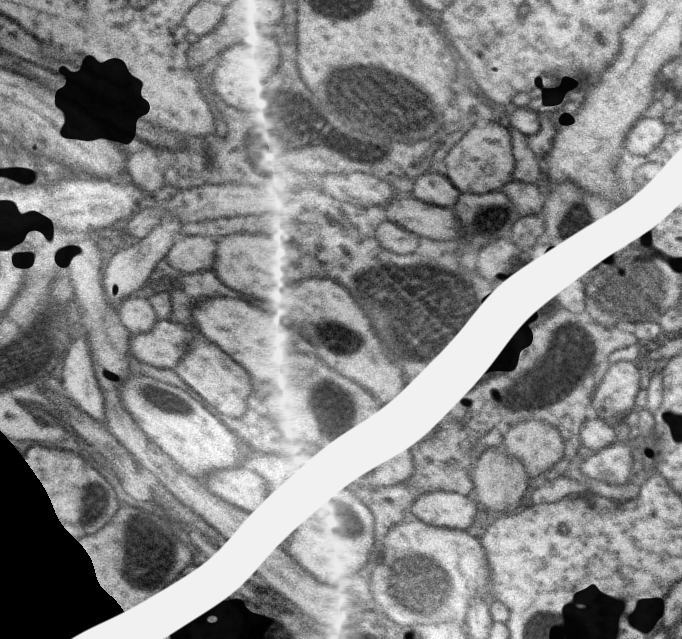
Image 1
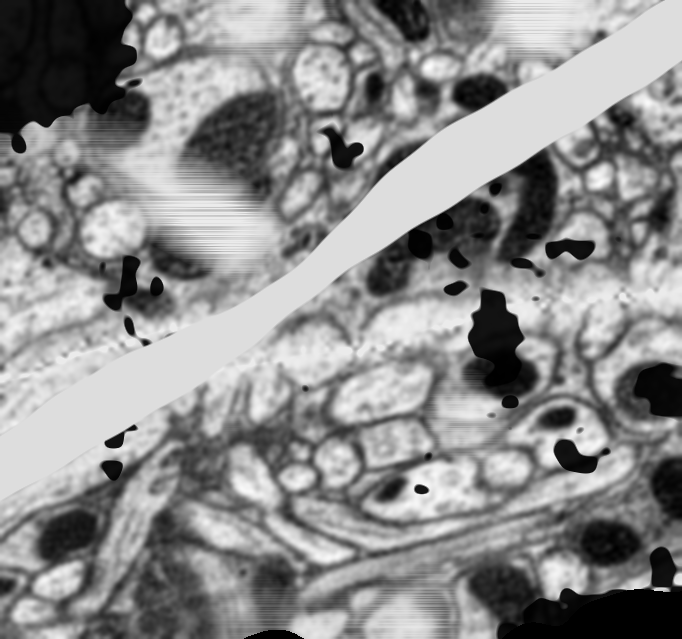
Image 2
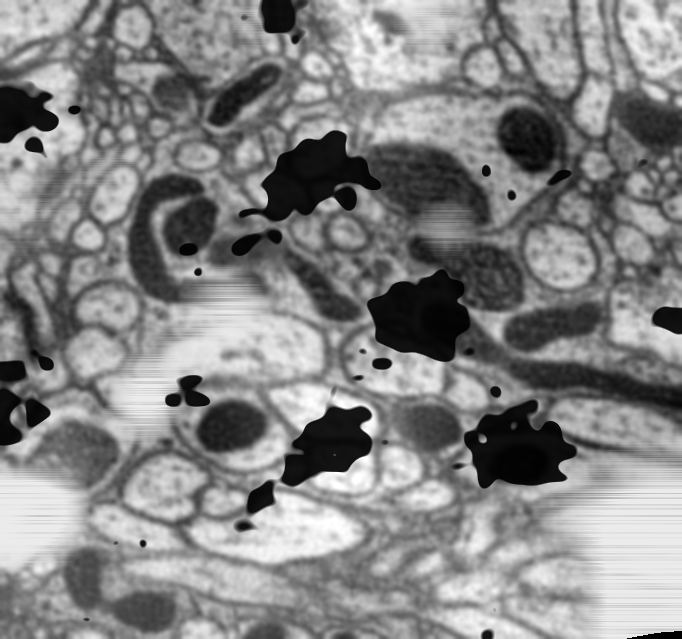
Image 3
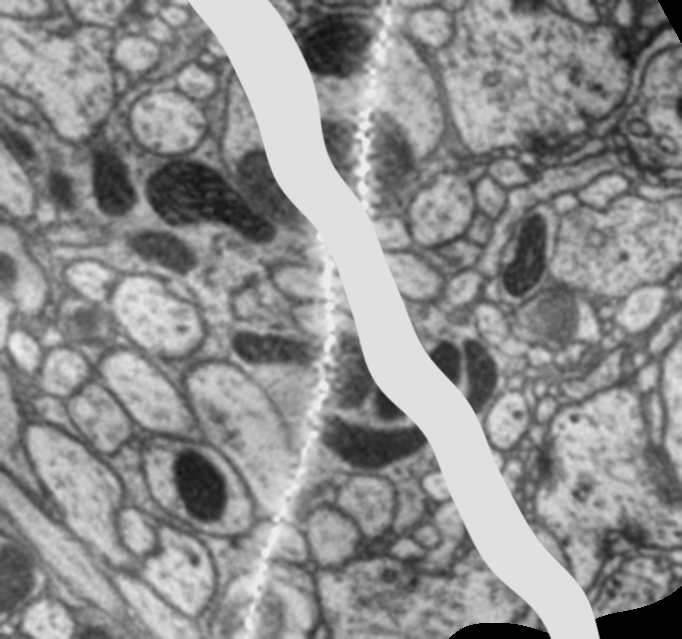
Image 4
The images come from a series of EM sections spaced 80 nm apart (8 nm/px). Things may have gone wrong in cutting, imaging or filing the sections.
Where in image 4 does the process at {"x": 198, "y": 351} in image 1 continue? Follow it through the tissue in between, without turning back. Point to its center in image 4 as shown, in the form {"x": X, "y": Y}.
{"x": 100, "y": 419}

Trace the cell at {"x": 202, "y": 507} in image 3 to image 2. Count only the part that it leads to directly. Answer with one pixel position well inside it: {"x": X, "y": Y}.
{"x": 505, "y": 468}

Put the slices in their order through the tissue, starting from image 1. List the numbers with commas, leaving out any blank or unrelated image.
1, 2, 4, 3

